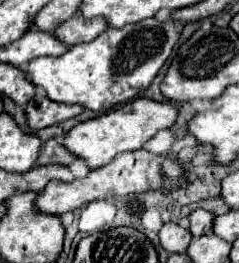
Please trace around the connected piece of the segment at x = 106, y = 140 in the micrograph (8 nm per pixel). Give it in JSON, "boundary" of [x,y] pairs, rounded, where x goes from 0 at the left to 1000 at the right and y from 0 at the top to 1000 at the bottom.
{"boundary":[[[565,373],[431,441],[331,464],[272,525],[272,563],[314,593],[347,601],[372,639],[423,639],[456,624],[490,586],[548,578],[598,563],[615,532],[632,532],[665,494],[715,487],[741,456],[749,418],[699,388],[649,388],[632,373]]]}

